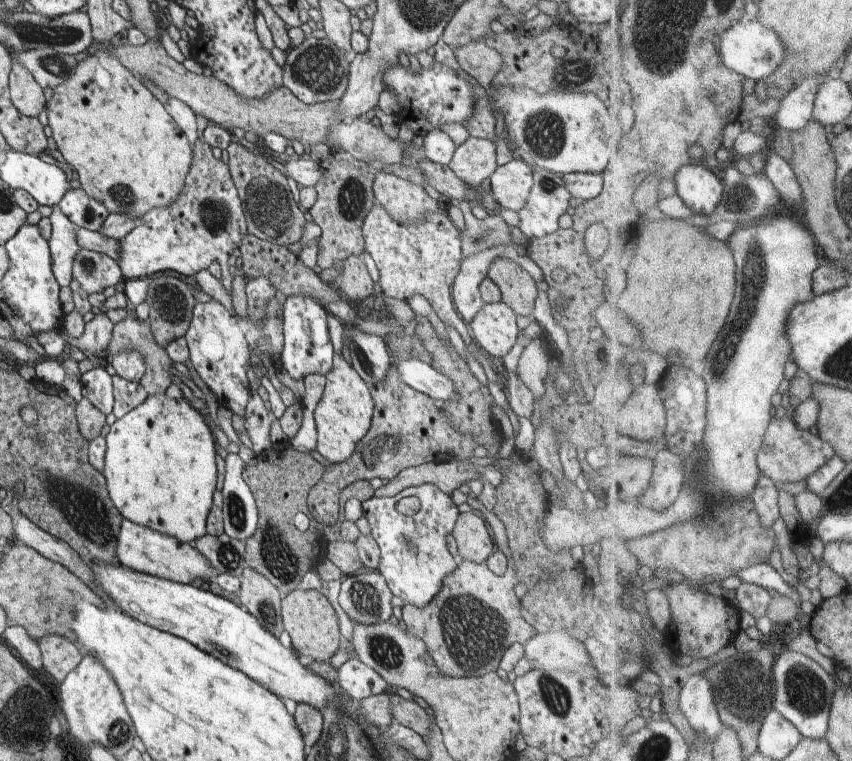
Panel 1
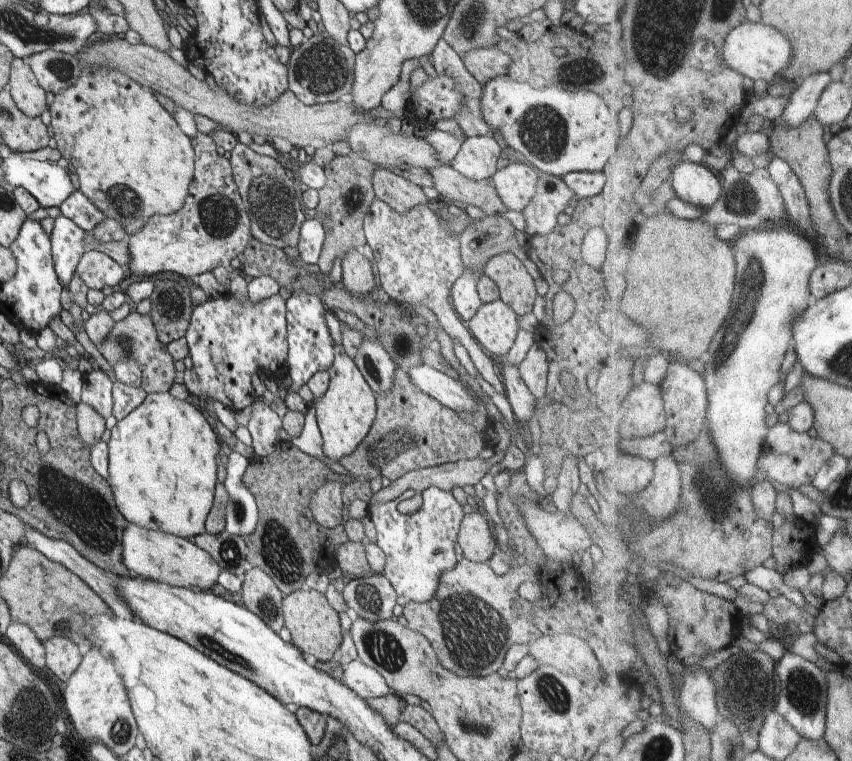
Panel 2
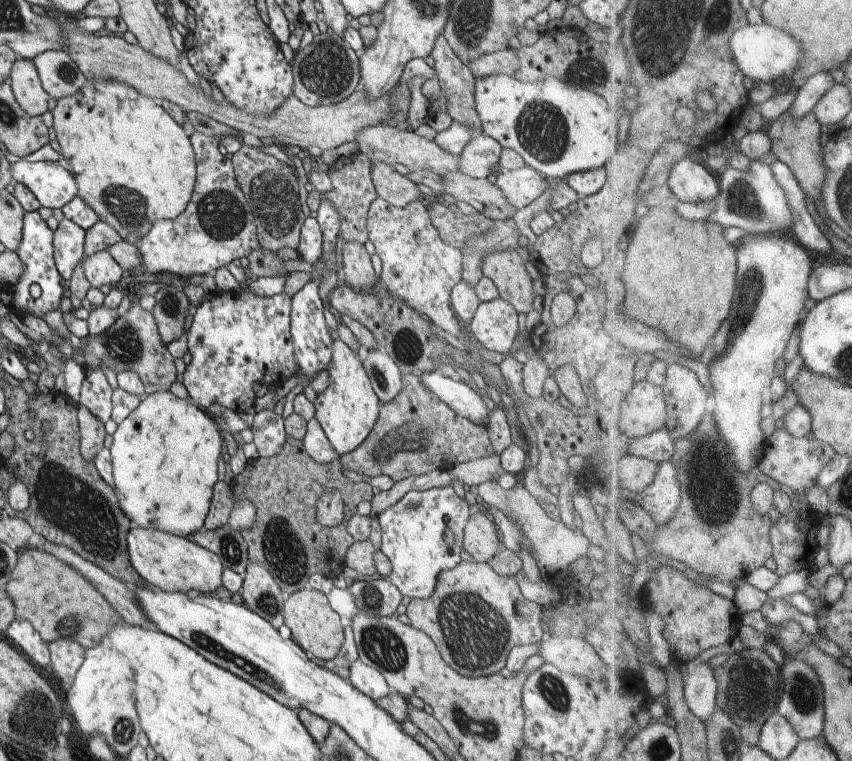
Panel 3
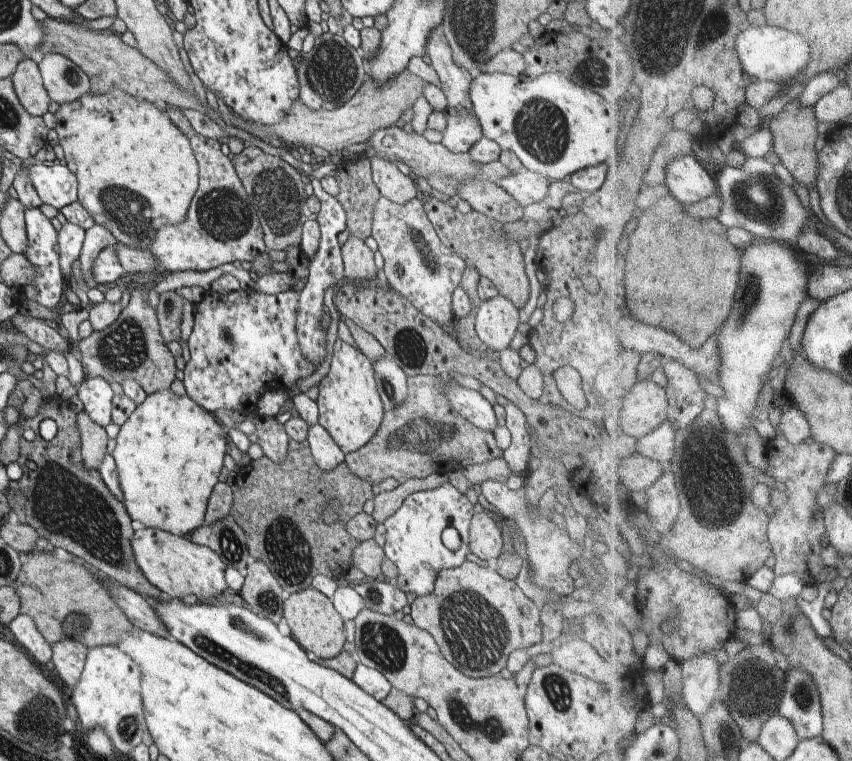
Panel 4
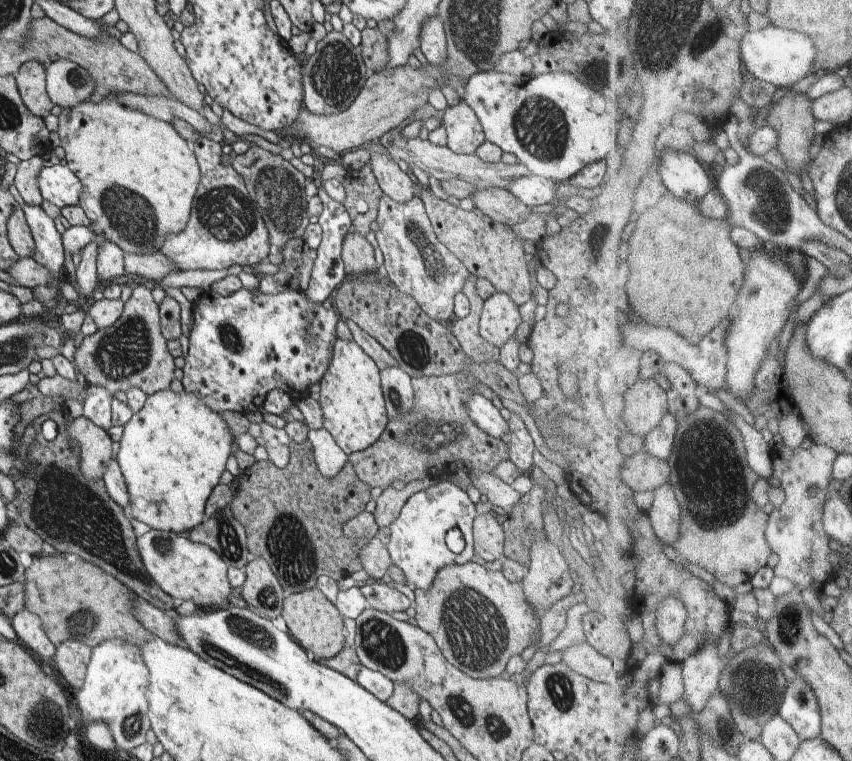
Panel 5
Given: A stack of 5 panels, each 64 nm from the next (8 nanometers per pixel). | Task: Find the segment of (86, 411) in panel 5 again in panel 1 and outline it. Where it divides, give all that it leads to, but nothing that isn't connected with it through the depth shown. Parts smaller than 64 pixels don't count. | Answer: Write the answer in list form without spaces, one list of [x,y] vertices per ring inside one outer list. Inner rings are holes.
[[[94,367],[80,377],[82,397],[92,402],[106,416],[113,412],[113,380],[109,367]]]

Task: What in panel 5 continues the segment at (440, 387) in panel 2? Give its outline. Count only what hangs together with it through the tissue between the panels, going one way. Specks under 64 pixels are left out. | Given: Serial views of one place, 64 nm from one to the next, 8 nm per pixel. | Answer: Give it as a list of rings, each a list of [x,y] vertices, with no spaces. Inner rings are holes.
[[[475,392],[466,401],[466,408],[470,419],[478,424],[486,434],[501,439],[504,434],[510,434],[507,420],[500,414],[490,398]]]

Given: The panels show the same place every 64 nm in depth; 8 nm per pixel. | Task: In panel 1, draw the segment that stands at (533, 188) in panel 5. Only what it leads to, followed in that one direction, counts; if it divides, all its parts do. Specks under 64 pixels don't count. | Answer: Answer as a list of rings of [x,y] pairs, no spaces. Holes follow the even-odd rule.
[[[516,156],[511,162],[497,165],[490,176],[490,195],[500,207],[505,209],[522,210],[530,196],[533,185],[533,171],[524,157]]]

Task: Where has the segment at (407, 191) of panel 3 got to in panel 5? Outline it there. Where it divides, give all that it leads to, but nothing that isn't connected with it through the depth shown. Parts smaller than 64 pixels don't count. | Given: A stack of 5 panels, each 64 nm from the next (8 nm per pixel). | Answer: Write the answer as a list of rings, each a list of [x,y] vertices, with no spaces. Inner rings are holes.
[[[372,152],[369,163],[384,195],[400,203],[412,200],[415,196],[414,177],[410,172],[402,171],[400,162],[388,155]]]

